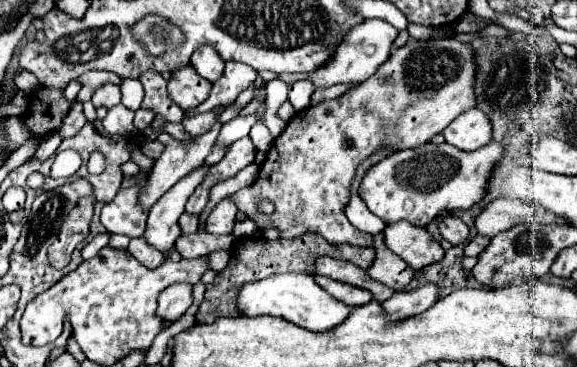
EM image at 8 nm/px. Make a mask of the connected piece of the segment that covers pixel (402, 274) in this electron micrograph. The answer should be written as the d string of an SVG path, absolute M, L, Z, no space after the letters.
M381 233L375 235L375 251L377 251L377 257L375 257L373 265L367 269L367 273L373 279L377 279L379 283L383 283L395 291L401 291L413 279L413 269L401 257L395 257L385 247Z

